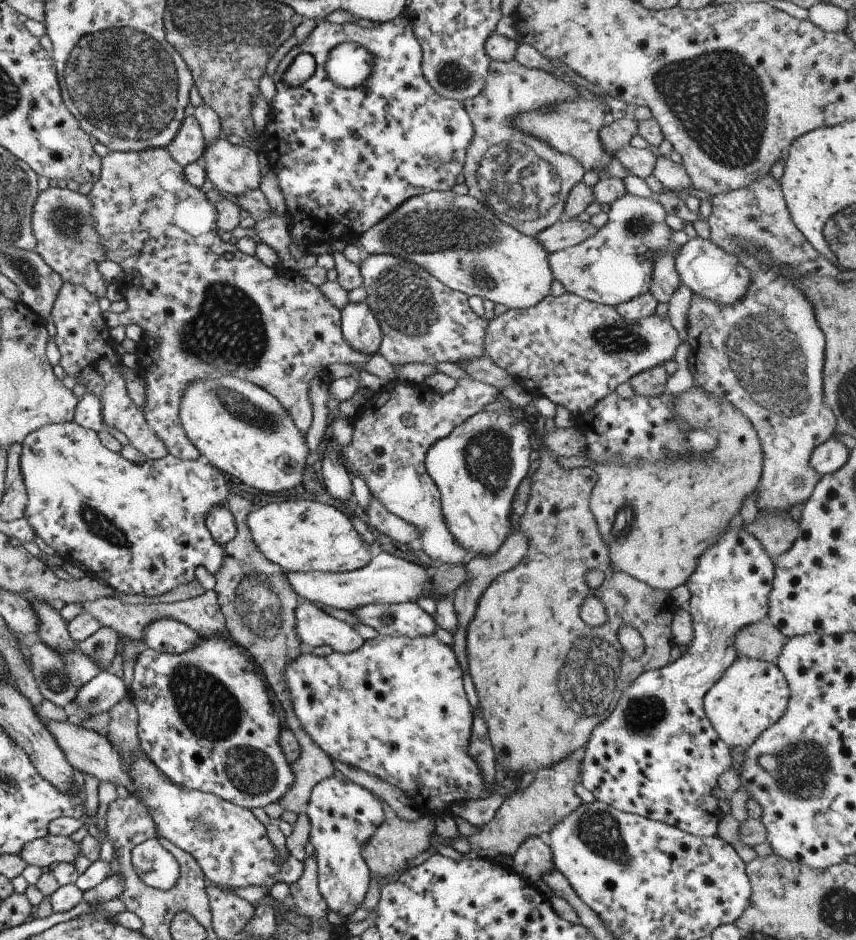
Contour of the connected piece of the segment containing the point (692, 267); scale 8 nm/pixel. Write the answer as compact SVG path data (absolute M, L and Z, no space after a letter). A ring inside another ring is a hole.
M698 235L677 248L674 268L680 276L681 283L685 284L692 294L699 294L701 298L707 298L719 306L729 306L735 300L743 298L751 282L749 270L737 262L737 256L723 252L709 239L703 239Z

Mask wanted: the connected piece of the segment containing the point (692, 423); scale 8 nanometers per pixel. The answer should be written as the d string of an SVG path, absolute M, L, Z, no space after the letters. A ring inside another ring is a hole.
M692 385L691 388L673 395L673 420L685 430L707 430L707 434L715 438L717 444L709 454L681 456L671 462L645 464L641 460L633 460L629 464L623 464L619 458L595 462L593 472L597 480L589 499L589 510L593 514L601 540L607 544L609 564L613 571L625 572L651 588L667 591L686 584L696 569L697 558L701 558L707 546L711 546L721 534L725 534L730 525L738 519L743 500L750 496L757 486L763 462L759 438L751 422L725 398L717 398L705 392L703 388Z

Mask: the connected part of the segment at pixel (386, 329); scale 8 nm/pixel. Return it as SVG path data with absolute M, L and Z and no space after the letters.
M369 254L369 256L362 262L359 262L359 270L362 278L363 290L365 290L365 304L371 310L371 314L375 316L377 324L381 329L381 344L379 345L379 353L391 366L401 366L404 364L431 364L435 366L441 362L451 362L451 364L463 364L463 362L472 361L473 358L481 358L485 355L485 328L487 328L487 320L483 320L480 316L477 316L467 304L467 296L462 292L451 290L444 284L441 284L436 278L433 278L429 272L425 272L423 268L419 268L417 264L409 262L409 260L403 260L403 258L397 258L393 254Z

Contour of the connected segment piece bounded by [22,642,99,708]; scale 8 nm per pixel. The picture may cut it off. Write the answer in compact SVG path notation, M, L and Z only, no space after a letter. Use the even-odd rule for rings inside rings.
M35 642L35 644L24 646L22 654L31 666L30 673L37 682L37 688L41 692L42 698L52 702L55 706L61 706L61 708L67 706L73 700L77 690L99 672L99 666L89 656L81 654L77 647L75 650L57 654L57 650L51 650L49 646Z

